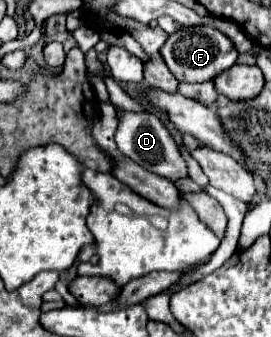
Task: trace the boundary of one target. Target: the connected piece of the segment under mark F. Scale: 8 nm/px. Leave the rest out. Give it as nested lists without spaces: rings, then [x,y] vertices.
[[[195,25],[195,27],[181,27],[173,35],[167,37],[165,45],[161,47],[161,57],[167,63],[169,71],[177,77],[177,81],[187,81],[187,83],[203,83],[211,81],[225,69],[233,67],[237,61],[237,49],[233,41],[217,31],[215,27],[207,25]]]

